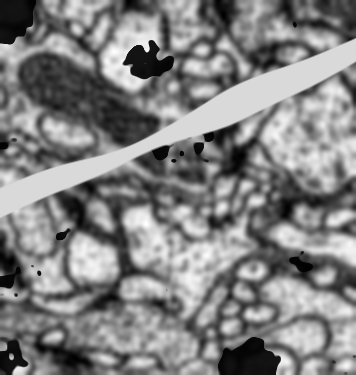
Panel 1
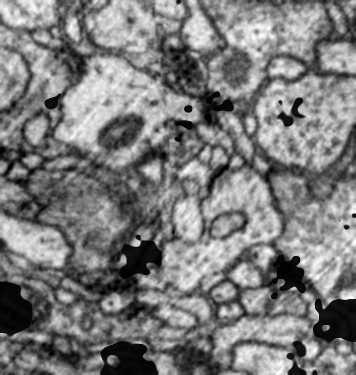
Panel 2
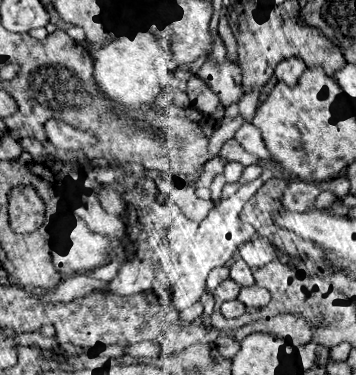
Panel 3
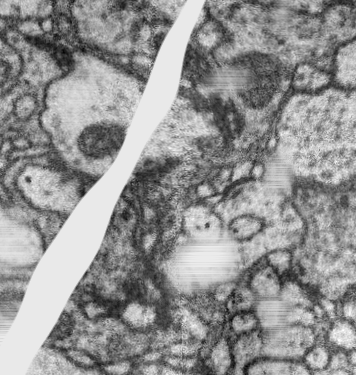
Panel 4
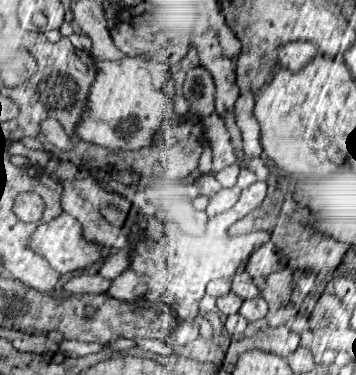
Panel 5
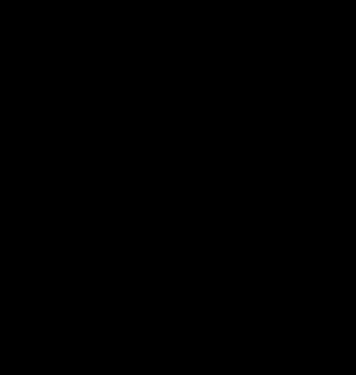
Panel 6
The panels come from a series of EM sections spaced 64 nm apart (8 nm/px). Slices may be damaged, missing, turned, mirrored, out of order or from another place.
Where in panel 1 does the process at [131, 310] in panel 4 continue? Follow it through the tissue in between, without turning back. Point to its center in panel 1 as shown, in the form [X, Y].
[136, 287]

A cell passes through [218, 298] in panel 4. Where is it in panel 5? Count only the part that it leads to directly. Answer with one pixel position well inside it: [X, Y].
[216, 288]

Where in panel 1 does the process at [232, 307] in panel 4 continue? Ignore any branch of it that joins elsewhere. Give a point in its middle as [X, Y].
[230, 308]

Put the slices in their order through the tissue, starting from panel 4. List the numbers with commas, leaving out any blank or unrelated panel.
4, 2, 5, 3, 1

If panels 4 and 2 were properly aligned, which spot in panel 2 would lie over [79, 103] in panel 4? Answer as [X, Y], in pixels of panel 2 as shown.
[90, 108]

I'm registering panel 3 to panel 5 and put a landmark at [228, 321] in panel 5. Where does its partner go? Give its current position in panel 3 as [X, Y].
[226, 306]

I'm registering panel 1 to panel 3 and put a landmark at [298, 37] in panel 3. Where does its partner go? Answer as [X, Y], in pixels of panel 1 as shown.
[303, 26]

